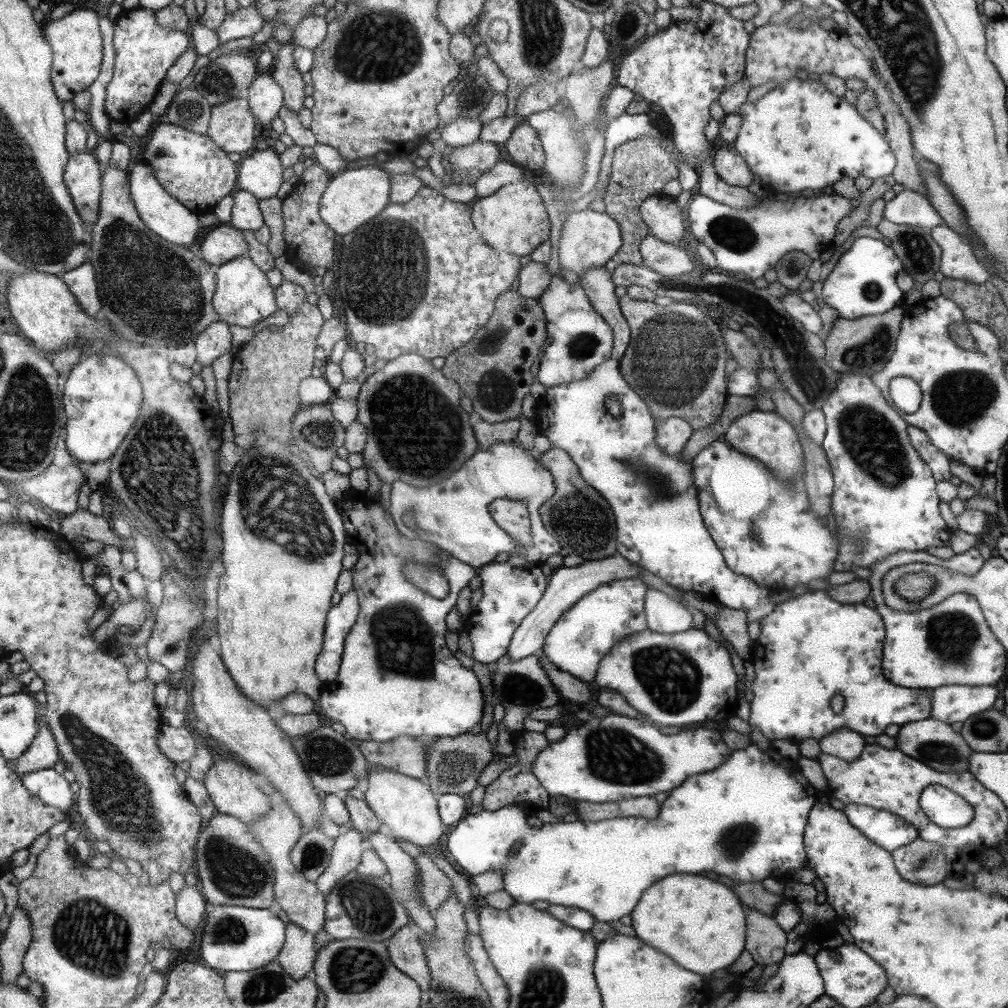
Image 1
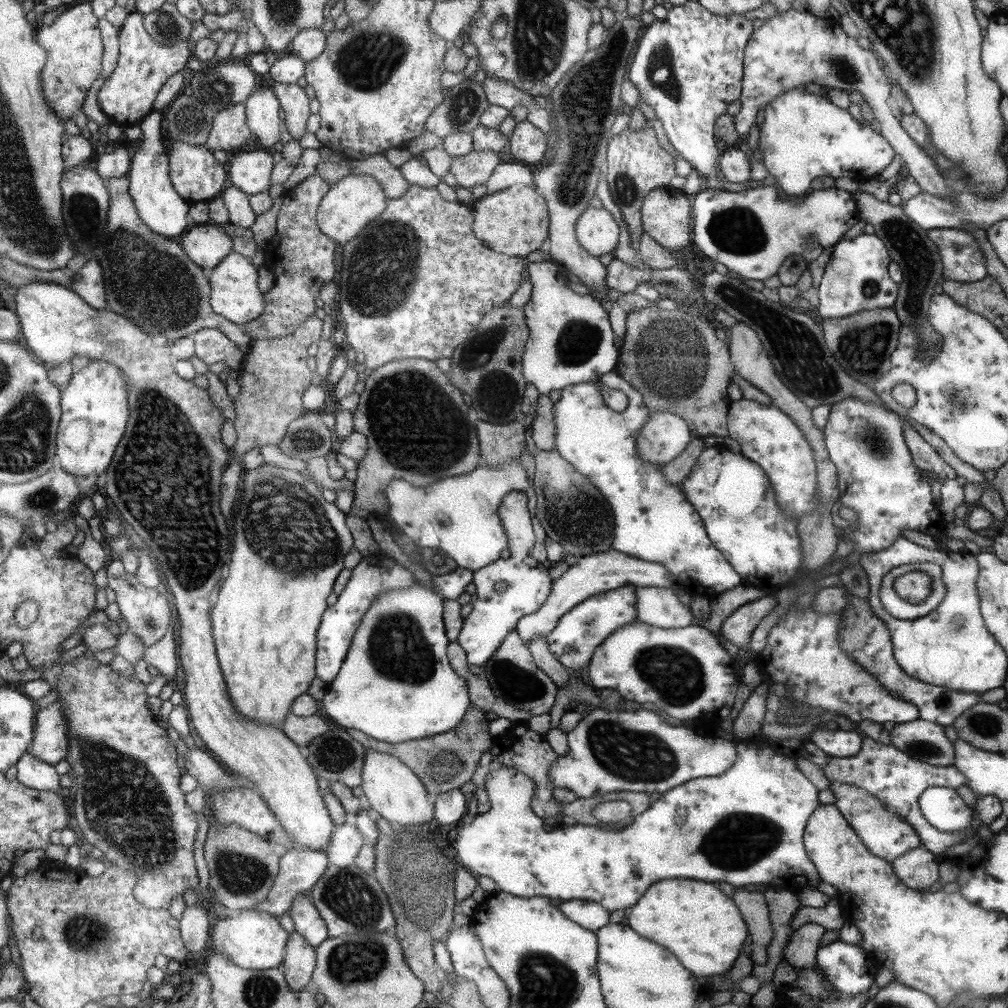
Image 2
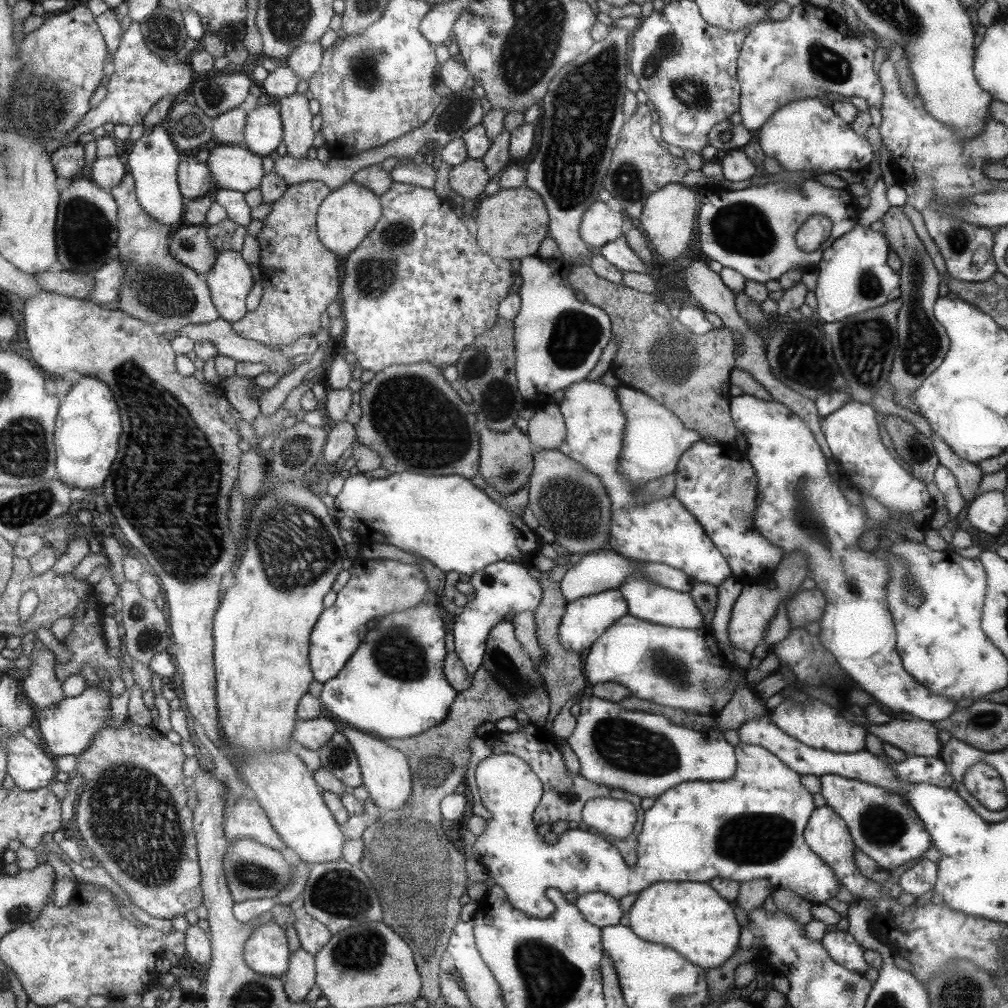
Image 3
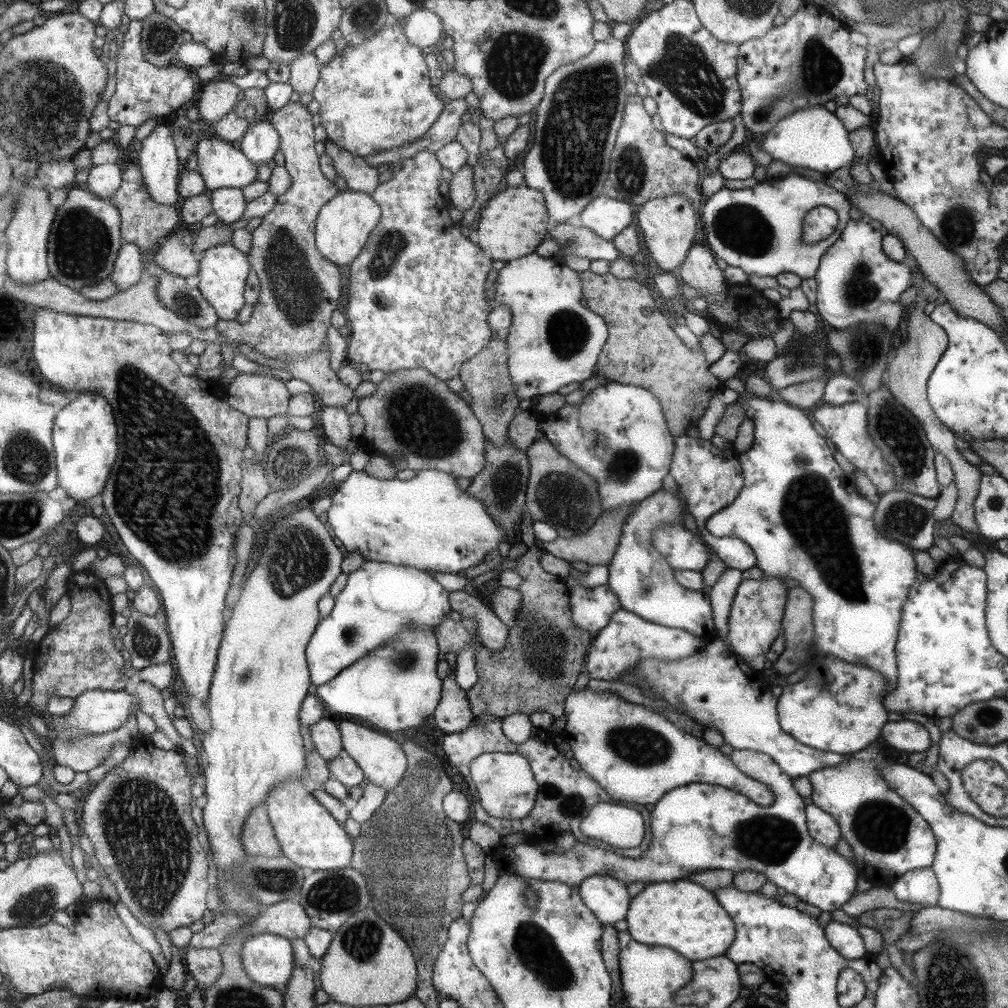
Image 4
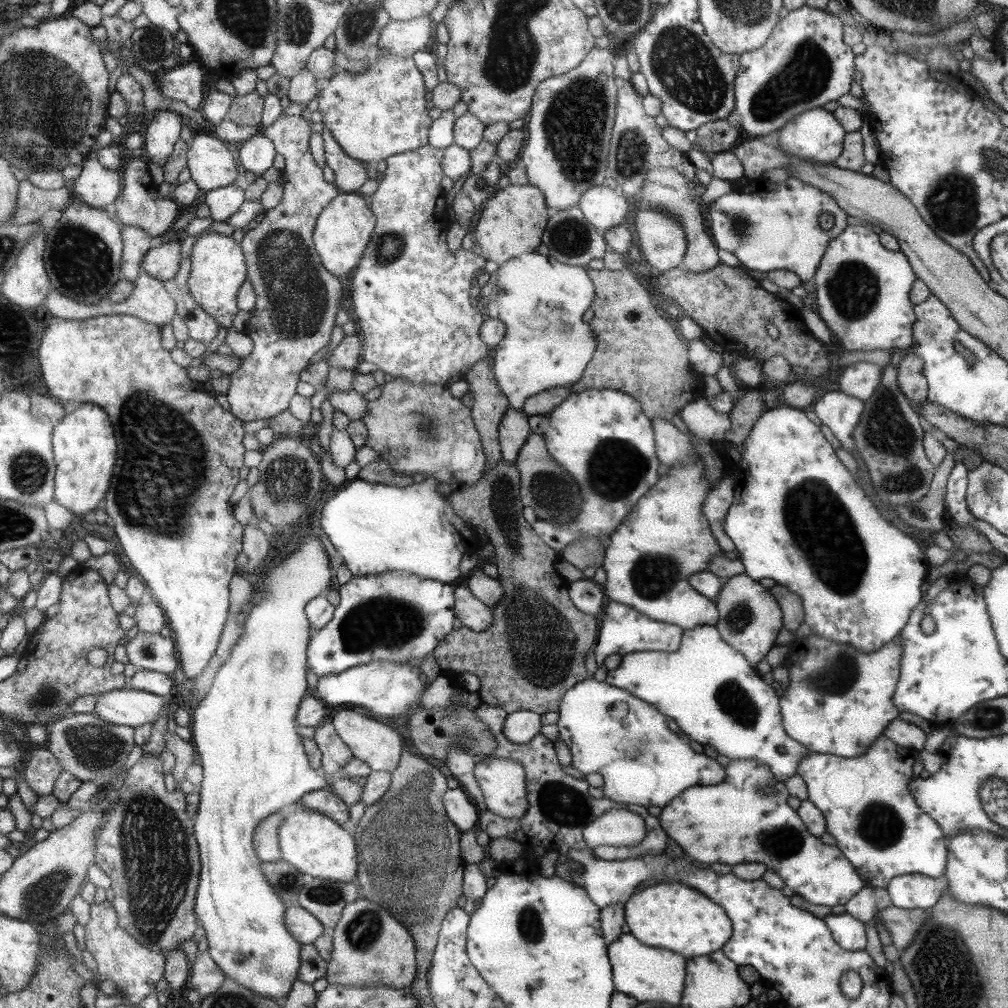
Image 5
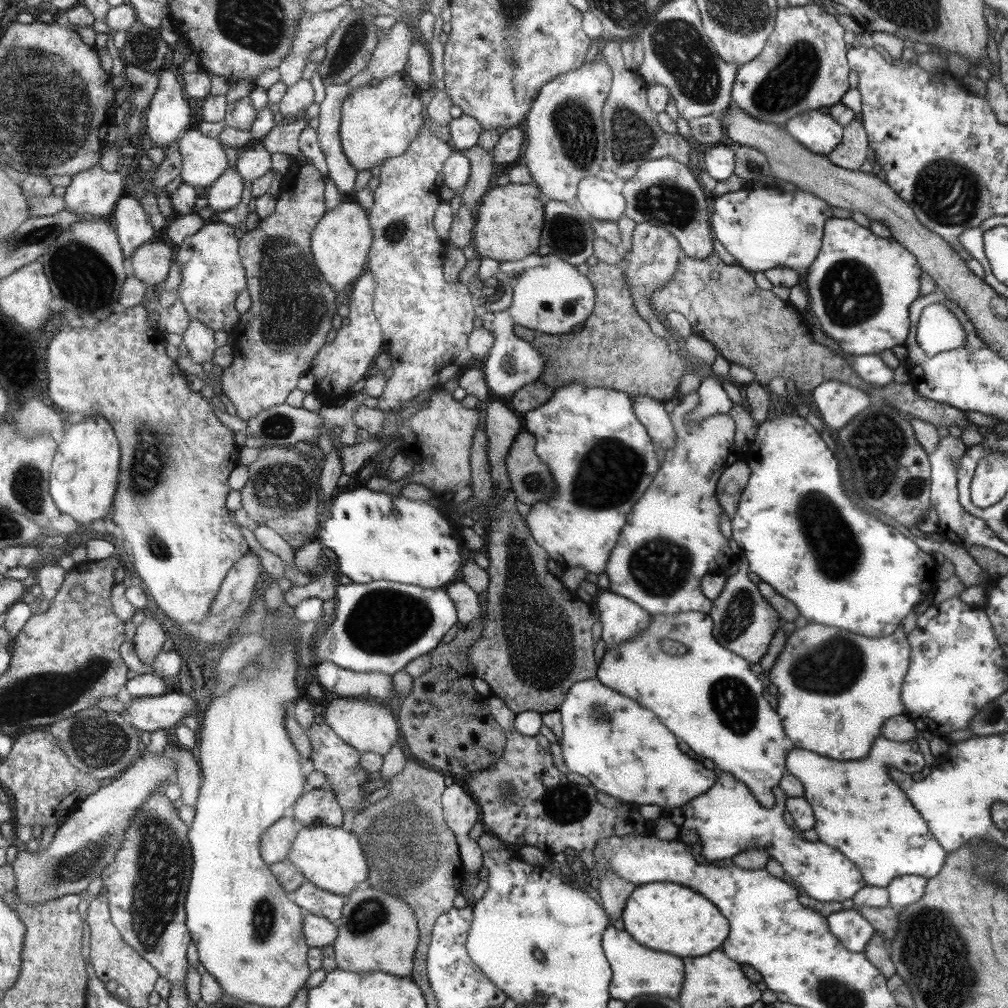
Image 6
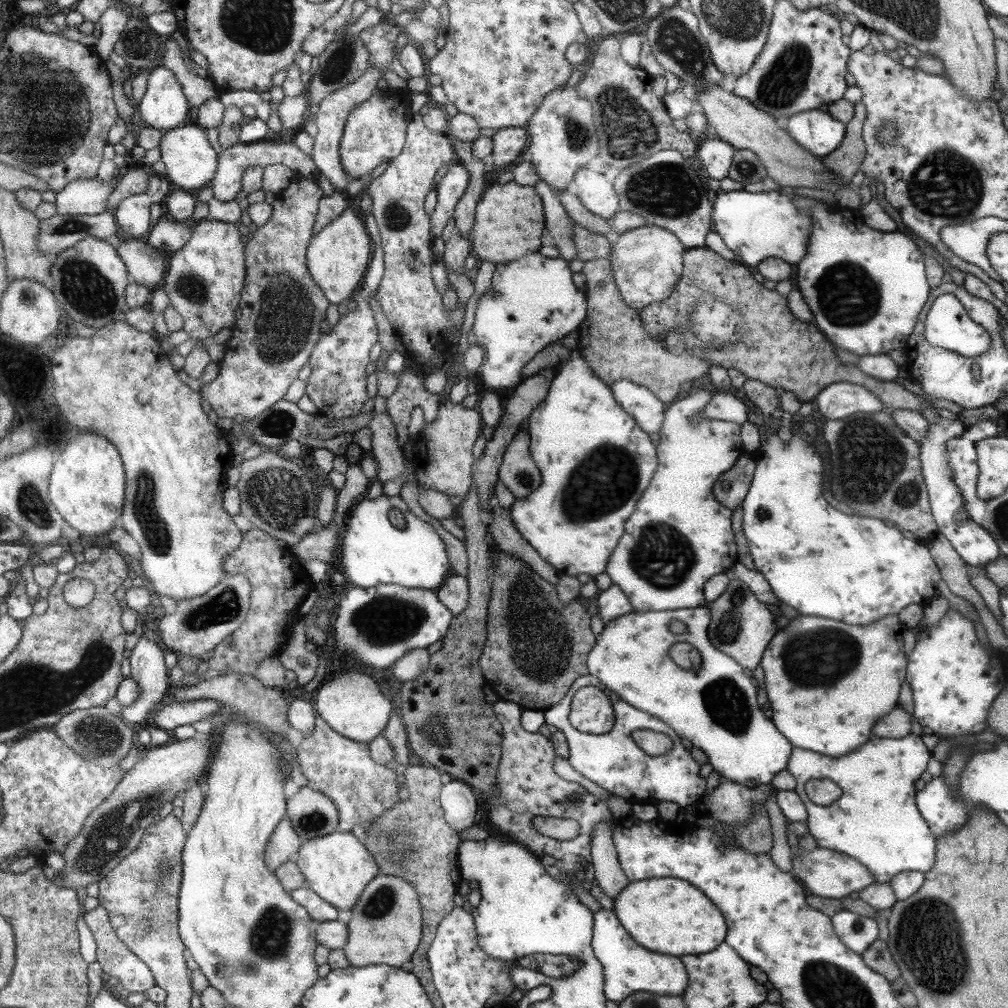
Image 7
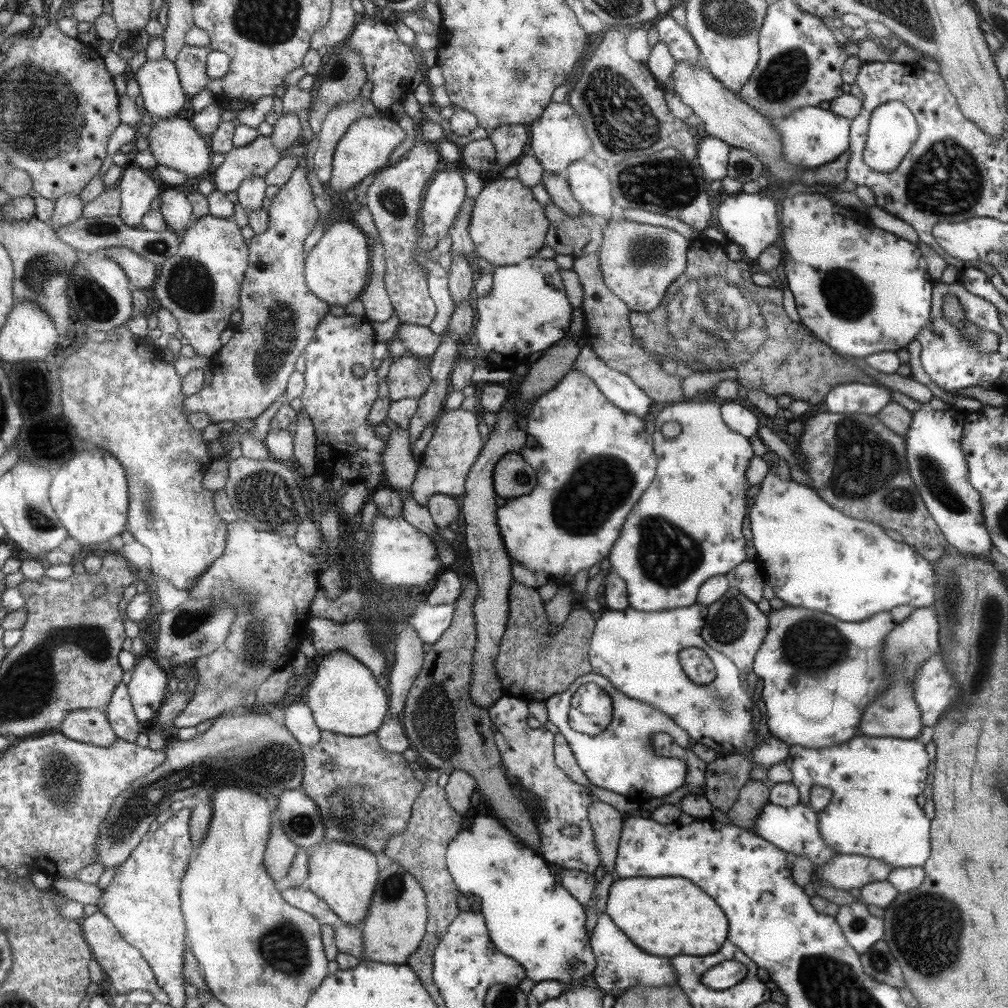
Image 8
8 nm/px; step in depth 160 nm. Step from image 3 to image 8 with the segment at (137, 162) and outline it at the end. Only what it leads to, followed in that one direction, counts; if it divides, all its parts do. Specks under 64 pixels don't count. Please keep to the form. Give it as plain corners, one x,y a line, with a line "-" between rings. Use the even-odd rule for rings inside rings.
165,55
155,62
151,61
145,62
145,66
133,77
141,85
143,110
157,120
177,118
177,112
185,102
179,70
175,62

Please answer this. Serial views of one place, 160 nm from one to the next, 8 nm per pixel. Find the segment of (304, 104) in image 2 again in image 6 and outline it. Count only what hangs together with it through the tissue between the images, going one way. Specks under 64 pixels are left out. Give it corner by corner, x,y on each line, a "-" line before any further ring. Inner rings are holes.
301,115
294,119
285,119
271,128
271,131
260,141
269,153
279,152
288,154
291,163
283,175
281,192
276,197
273,214
260,221
254,228
250,228
239,239
239,254
242,266
246,267
247,292
251,304
239,317
235,331
232,331
233,348
232,360
220,374
220,389
233,404
236,415
241,420
247,420
254,414
273,405
286,402
291,390
297,384
297,378
309,370
313,364
313,356
325,342
327,330
331,330
331,316
335,314
335,296
331,287
323,280
317,270
309,249
309,234
315,224
326,214
326,200
323,200
323,178
317,169
309,168
308,160
297,150
297,136
305,128
307,120

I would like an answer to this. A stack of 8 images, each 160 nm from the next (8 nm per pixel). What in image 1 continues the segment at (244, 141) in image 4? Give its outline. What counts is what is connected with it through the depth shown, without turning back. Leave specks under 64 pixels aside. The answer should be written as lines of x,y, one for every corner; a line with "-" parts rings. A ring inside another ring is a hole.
260,71
251,82
246,99
250,104
251,114
261,126
270,125
278,117
278,110
283,107
282,91
269,72

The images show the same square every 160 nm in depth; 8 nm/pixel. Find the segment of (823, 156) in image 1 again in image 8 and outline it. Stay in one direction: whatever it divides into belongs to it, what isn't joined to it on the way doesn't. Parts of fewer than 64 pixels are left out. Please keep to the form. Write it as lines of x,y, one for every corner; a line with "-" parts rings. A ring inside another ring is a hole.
805,106
790,112
774,128
779,134
779,141
781,141
782,159
801,169
827,165
828,162
833,162
844,152
848,152
850,146
850,120
841,118
841,115
836,115
829,109

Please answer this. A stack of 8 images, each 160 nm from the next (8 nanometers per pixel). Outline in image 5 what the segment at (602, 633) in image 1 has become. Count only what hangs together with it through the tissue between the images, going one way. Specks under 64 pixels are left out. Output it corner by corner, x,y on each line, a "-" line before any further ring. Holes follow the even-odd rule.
585,578
569,584
569,596
579,611
591,617
600,616
607,601
603,587

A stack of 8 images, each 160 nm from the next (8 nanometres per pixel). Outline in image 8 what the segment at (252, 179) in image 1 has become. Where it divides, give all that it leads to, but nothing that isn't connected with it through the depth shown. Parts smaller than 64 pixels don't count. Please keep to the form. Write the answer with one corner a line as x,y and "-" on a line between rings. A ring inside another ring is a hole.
169,118
169,120
155,122
151,128
148,142
149,150
157,164
183,172
187,175
187,179
209,177
212,166
210,164
211,150
208,147
207,139
200,136
195,128
191,128
183,118

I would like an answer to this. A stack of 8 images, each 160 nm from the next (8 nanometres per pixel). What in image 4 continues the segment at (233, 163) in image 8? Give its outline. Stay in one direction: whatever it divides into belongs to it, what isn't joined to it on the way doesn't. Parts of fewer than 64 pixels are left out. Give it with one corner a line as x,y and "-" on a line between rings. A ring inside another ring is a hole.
218,188
210,197
212,213
221,223
230,224
241,218
246,201
240,188

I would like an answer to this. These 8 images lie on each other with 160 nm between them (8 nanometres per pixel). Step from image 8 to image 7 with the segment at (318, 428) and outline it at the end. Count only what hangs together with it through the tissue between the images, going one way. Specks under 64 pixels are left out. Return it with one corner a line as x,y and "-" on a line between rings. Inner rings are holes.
371,212
365,214
365,222
367,222
367,233
371,234
374,253
371,254
370,268
363,277
363,290
358,298
361,309
347,311
345,315
340,316
330,332
323,334
323,337
315,343
314,350
307,361
310,366
310,375
305,380
304,394
313,402
316,412
327,420
354,417
360,412
363,402
367,400
365,366
369,364
369,358
367,358
369,350
375,344
375,340
378,340
377,323
374,321
368,296
376,292
384,273
384,262
379,231

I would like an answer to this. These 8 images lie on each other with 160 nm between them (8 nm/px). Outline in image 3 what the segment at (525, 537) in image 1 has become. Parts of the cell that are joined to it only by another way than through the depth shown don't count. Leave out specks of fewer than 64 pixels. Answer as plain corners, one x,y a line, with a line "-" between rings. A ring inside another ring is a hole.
522,559
495,562
494,565
488,565
478,573
471,574
469,583
473,586
474,600
467,602
463,612
454,617
451,624
454,653
469,677
473,678
482,664
491,626
496,625
496,622
509,620
517,612
529,610
533,614
539,606
539,600
543,598
542,589
539,582
528,574
529,569
532,568
528,560

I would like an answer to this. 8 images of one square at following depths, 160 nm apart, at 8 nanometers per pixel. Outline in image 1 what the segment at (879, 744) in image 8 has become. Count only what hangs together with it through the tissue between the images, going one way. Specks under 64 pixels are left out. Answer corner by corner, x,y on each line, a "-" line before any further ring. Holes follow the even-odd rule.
849,803
843,806
842,812
851,826
858,828
883,850
893,852
918,837
914,826
890,811

